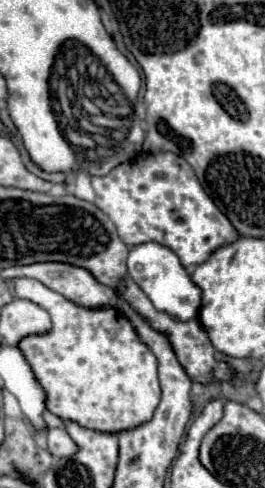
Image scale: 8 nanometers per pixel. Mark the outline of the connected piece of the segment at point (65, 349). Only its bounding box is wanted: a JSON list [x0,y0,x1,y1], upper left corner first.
[16,279,160,433]

